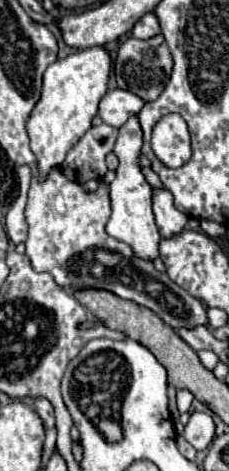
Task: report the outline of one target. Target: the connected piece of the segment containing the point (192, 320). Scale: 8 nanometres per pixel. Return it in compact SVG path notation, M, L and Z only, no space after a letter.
M31 167L29 201L25 209L29 235L25 245L33 269L51 273L57 285L67 293L75 293L85 287L113 291L121 299L129 299L151 309L169 327L173 327L173 331L179 331L181 327L195 329L197 325L209 327L207 309L199 299L173 283L167 273L159 273L151 261L137 259L129 245L105 233L109 215L107 181L101 181L99 189L89 193L81 189L81 185L69 181L61 171L51 171L45 179L41 179L37 167Z

